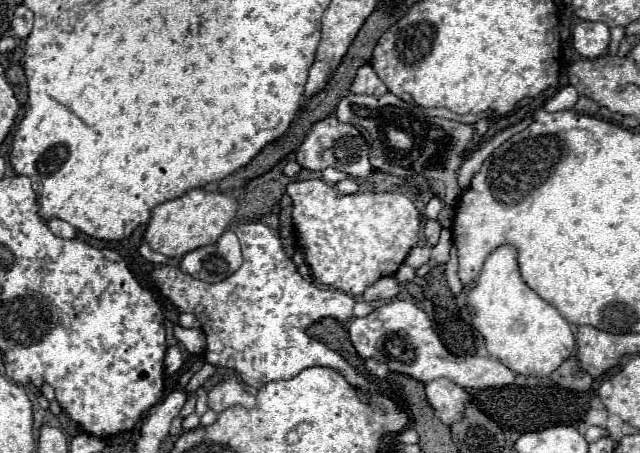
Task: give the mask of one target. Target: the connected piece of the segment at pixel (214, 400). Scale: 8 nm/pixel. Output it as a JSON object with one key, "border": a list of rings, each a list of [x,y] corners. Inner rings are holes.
{"border":[[[230,376],[228,380],[220,382],[218,386],[214,386],[208,392],[208,404],[214,412],[220,414],[226,408],[236,406],[236,404],[240,404],[244,408],[252,408],[256,404],[256,398],[252,394],[248,394],[234,376]]]}

